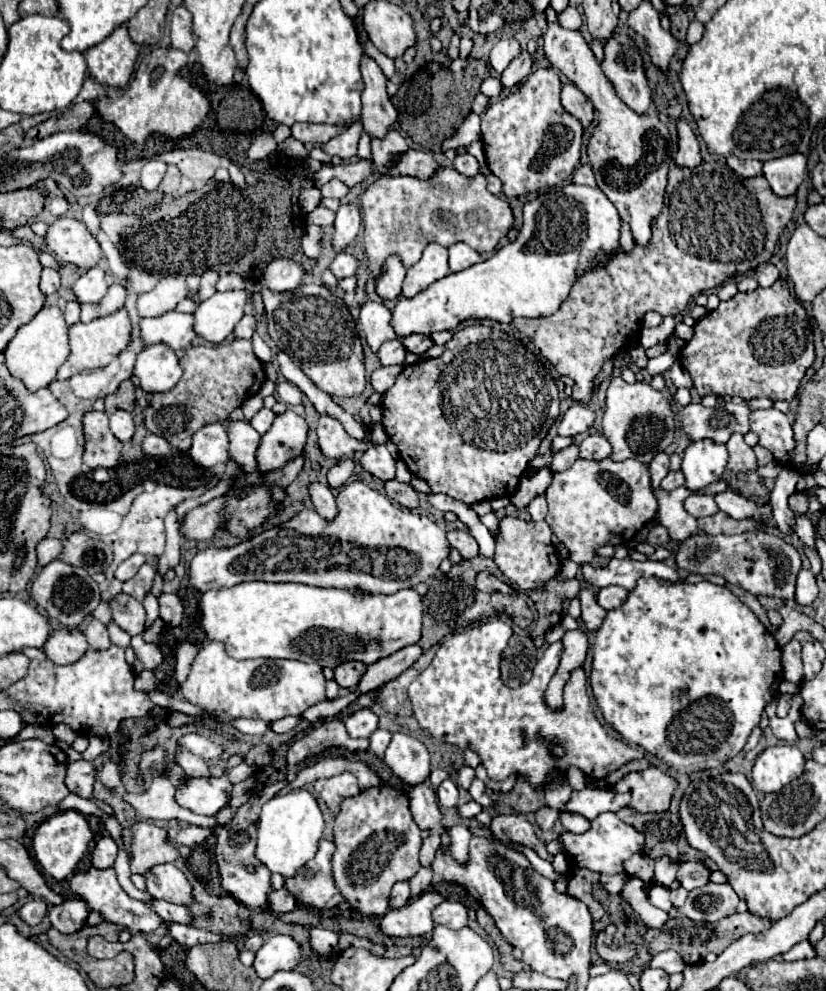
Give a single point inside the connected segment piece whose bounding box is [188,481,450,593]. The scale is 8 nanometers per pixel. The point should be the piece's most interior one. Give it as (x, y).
(372, 544)

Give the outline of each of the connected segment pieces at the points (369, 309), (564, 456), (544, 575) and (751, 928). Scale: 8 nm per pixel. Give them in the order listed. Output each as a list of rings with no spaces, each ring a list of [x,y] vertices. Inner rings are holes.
[[[366,303],[360,311],[360,323],[372,351],[378,351],[384,341],[398,339],[394,329],[390,329],[390,311],[382,303]]]
[[[570,445],[570,447],[566,447],[566,449],[556,453],[556,457],[554,457],[550,467],[552,467],[554,473],[558,473],[558,471],[568,469],[576,459],[578,459],[578,445]]]
[[[506,515],[500,519],[500,531],[496,539],[496,555],[494,563],[502,571],[502,575],[518,585],[520,589],[540,591],[546,587],[550,579],[560,573],[560,559],[554,559],[554,545],[552,545],[552,531],[546,521],[524,521],[520,517]]]
[[[750,911],[746,913],[734,913],[730,917],[724,917],[722,921],[714,923],[714,925],[706,925],[706,923],[694,923],[686,917],[680,917],[680,919],[668,919],[668,923],[662,927],[662,929],[648,929],[644,939],[646,943],[650,945],[650,953],[656,955],[664,949],[674,949],[680,953],[680,957],[684,959],[684,963],[688,965],[694,965],[694,963],[700,963],[704,961],[704,957],[708,953],[716,953],[720,955],[732,941],[740,939],[742,935],[746,933],[758,933],[758,931],[766,931],[772,927],[772,921],[766,921],[764,917],[758,917]]]

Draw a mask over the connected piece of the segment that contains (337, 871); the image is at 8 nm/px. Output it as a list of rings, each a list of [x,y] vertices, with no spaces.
[[[390,785],[364,789],[358,793],[358,797],[348,797],[346,801],[342,801],[340,813],[336,815],[336,823],[334,823],[334,843],[336,843],[336,853],[332,857],[334,881],[342,891],[344,899],[350,901],[354,909],[370,917],[382,917],[390,909],[388,899],[394,883],[412,879],[420,869],[418,855],[422,847],[422,837],[418,825],[412,819],[408,795]]]

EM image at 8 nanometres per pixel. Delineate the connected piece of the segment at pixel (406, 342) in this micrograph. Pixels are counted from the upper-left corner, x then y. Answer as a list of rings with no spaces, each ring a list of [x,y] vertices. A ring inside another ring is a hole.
[[[412,333],[410,337],[404,337],[404,339],[400,339],[402,341],[402,345],[410,351],[410,353],[416,353],[416,355],[422,355],[426,349],[430,349],[434,343],[430,341],[430,337],[426,337],[426,335],[416,335],[416,333]]]

